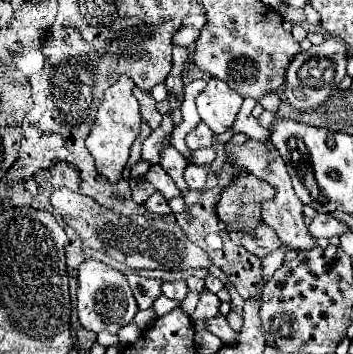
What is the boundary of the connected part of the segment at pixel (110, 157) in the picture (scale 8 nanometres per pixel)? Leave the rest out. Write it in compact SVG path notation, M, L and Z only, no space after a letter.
M120 75L118 81L104 91L104 99L98 107L94 125L90 127L90 135L86 137L86 147L90 149L90 153L96 161L98 173L104 175L112 183L116 183L122 177L124 165L126 165L128 155L130 155L130 145L134 143L136 135L140 133L142 117L140 117L138 101L132 95L132 89L134 89L132 79L128 75Z

